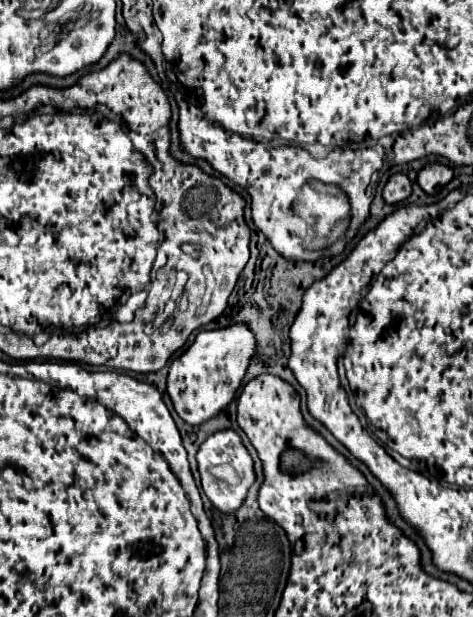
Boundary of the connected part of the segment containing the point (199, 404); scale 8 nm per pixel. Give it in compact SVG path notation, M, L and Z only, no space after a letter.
M234 323L224 329L202 331L196 341L172 361L168 371L168 395L176 413L188 425L200 425L216 417L234 399L242 379L258 355L258 341L246 323Z

